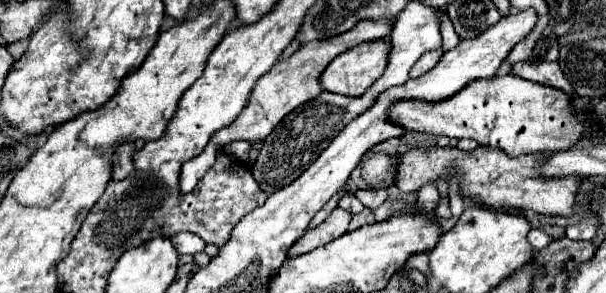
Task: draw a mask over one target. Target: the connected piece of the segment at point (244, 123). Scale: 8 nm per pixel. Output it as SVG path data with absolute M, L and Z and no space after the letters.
M379 19L379 21L359 21L351 31L339 35L339 37L331 37L327 41L313 41L313 43L307 43L303 47L299 47L299 51L295 51L287 61L281 61L281 63L275 63L271 67L271 71L267 71L255 85L253 93L251 93L251 99L249 99L249 105L239 113L239 117L225 129L217 131L215 137L209 141L209 145L205 147L205 151L201 155L197 155L195 159L187 161L181 169L181 179L179 179L179 185L181 185L181 191L183 193L189 193L197 181L209 171L209 167L213 165L215 161L215 155L217 155L217 149L219 147L225 147L227 143L235 141L235 139L243 139L243 141L249 141L249 143L255 143L255 141L261 141L265 139L273 127L287 115L291 113L295 107L315 99L321 95L321 85L319 85L319 77L321 73L325 71L325 67L341 53L345 53L347 49L353 49L355 45L359 43L367 43L367 41L379 41L379 39L385 39L391 35L391 29L393 29L393 19Z

